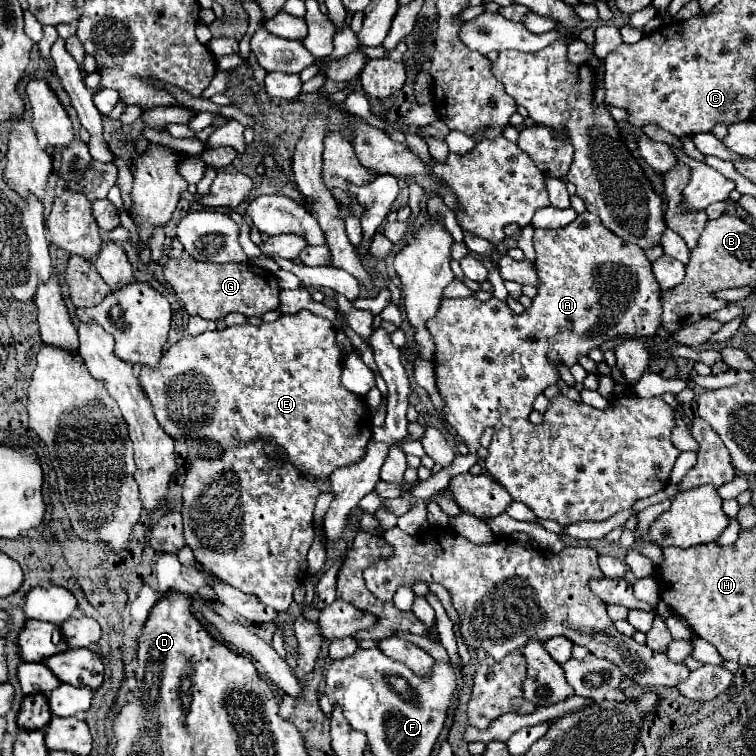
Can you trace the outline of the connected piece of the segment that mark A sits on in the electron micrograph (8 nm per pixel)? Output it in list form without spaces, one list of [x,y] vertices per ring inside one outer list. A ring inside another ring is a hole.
[[[580,214],[574,222],[558,230],[538,228],[534,232],[536,260],[540,286],[538,294],[532,298],[532,306],[522,314],[512,314],[512,310],[496,298],[480,302],[476,298],[454,298],[444,300],[436,318],[428,322],[432,338],[436,342],[438,372],[436,386],[446,400],[446,420],[464,438],[470,454],[464,458],[454,458],[448,468],[432,474],[426,482],[420,482],[410,490],[414,498],[432,498],[436,492],[444,490],[456,474],[468,472],[476,464],[476,448],[480,446],[480,436],[486,426],[496,426],[502,416],[528,418],[532,402],[548,386],[560,380],[558,364],[572,368],[578,356],[588,356],[592,348],[600,348],[614,338],[652,338],[660,326],[660,292],[656,278],[652,274],[652,264],[646,260],[644,250],[636,244],[628,244],[608,228],[602,226],[596,214]]]

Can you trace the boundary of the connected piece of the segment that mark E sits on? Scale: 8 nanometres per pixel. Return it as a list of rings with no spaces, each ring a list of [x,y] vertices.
[[[300,310],[280,316],[270,324],[244,324],[198,336],[184,336],[164,352],[158,368],[144,368],[140,372],[140,386],[154,406],[158,424],[164,426],[170,438],[180,440],[184,436],[184,440],[202,442],[220,450],[262,440],[268,458],[280,458],[278,450],[282,448],[282,454],[300,474],[326,480],[336,468],[360,462],[372,438],[372,414],[368,404],[362,396],[340,384],[342,370],[344,354],[336,344],[334,324],[310,310]]]

